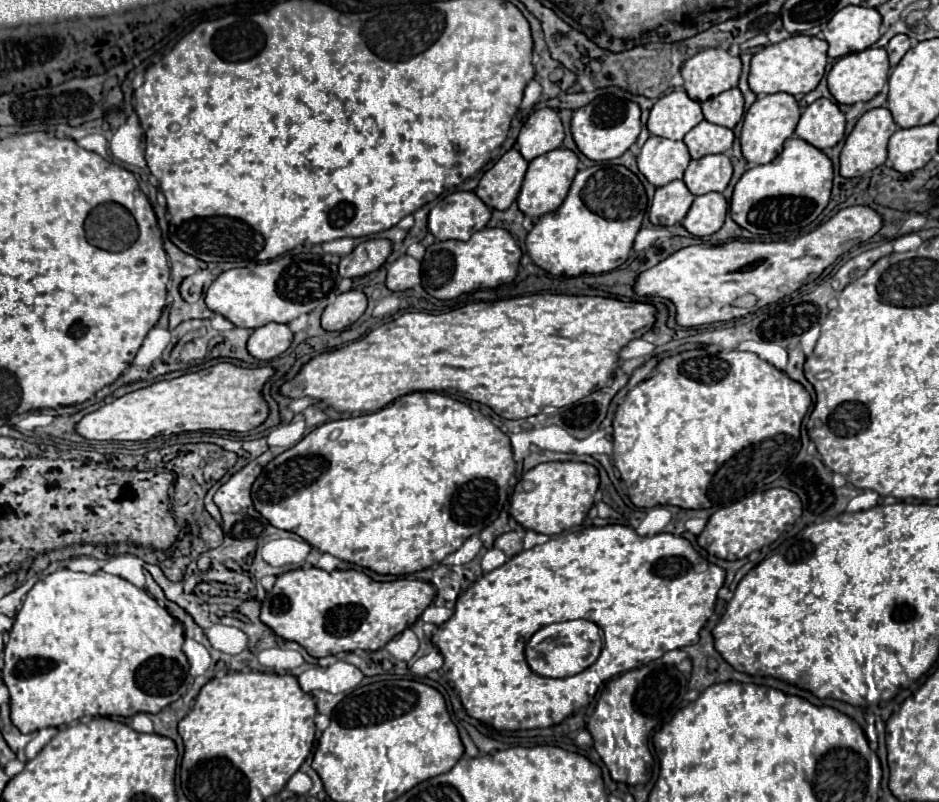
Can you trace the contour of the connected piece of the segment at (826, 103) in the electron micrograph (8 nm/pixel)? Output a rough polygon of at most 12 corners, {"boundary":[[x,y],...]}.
{"boundary":[[820,98],[802,112],[796,136],[818,150],[844,138],[846,120]]}

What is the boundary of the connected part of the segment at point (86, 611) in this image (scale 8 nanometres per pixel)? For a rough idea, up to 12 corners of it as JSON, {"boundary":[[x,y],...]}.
{"boundary":[[56,570],[4,646],[22,734],[158,714],[182,624],[142,588]]}

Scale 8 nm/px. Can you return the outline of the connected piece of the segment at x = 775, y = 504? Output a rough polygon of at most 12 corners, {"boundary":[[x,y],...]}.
{"boundary":[[772,488],[716,510],[698,544],[722,560],[770,546],[802,516]]}

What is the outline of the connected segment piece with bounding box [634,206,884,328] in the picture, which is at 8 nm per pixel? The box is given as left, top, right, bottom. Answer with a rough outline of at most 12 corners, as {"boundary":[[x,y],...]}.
{"boundary":[[850,206],[796,240],[688,246],[642,272],[680,326],[814,282],[884,218]]}

